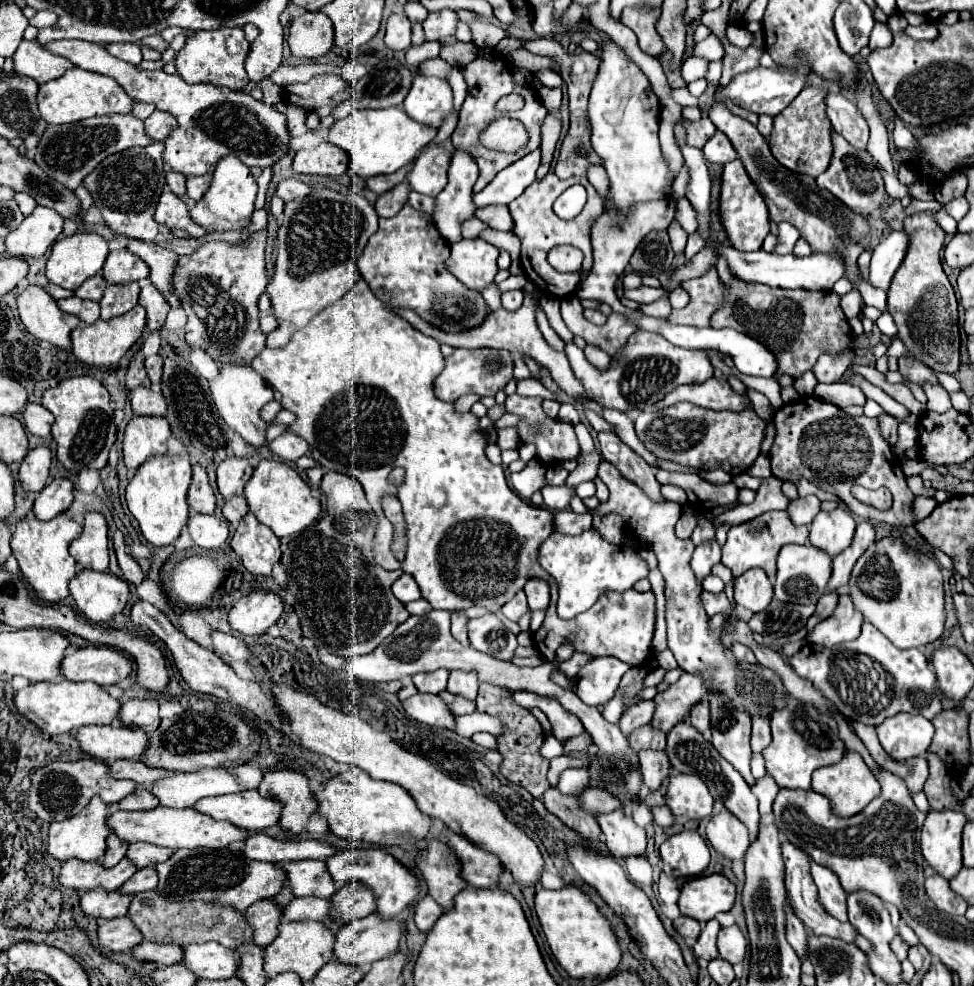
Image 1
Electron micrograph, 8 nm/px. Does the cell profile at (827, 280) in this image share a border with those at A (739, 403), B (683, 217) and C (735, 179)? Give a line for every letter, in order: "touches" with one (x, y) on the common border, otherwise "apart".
A: apart
B: apart
C: touches (745, 250)

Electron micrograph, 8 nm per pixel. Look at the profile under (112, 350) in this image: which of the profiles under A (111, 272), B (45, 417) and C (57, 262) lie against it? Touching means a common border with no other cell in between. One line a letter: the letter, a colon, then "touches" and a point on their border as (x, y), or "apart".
A: apart
B: apart
C: apart

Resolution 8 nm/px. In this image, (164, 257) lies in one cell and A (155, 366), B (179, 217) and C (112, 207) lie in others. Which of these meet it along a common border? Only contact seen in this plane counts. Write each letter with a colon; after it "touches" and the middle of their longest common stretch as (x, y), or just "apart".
A: apart
B: apart
C: touches (155, 243)

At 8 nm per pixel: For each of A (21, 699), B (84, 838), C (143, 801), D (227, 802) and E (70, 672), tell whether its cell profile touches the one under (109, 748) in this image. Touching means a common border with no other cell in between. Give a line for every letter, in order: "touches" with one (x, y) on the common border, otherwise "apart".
A: touches (93, 724)
B: apart
C: apart
D: apart
E: apart

